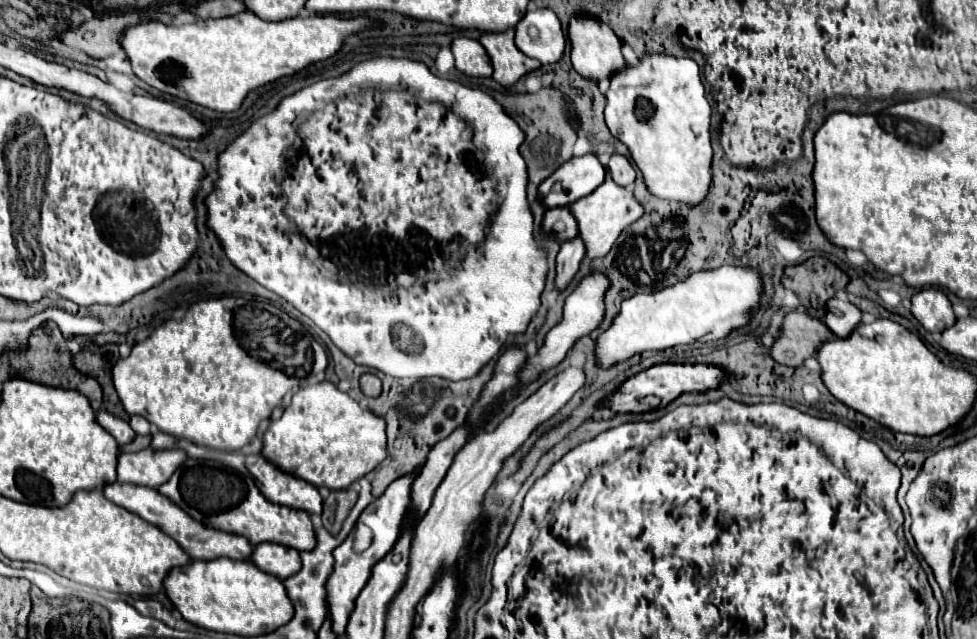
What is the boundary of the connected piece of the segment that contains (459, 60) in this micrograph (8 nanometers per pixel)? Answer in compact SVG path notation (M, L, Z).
M456 37L450 45L456 59L456 69L470 77L490 77L492 67L484 47L470 37Z

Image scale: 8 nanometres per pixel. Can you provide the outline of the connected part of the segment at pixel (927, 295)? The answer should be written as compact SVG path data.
M924 289L912 297L912 315L930 333L942 333L956 323L952 305L940 289Z

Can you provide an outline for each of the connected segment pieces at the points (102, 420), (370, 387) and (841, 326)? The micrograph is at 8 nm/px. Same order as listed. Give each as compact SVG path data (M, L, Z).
M98 409L98 411L96 411L96 419L98 419L98 423L100 423L120 445L122 445L122 443L130 443L130 441L134 439L134 435L136 435L136 433L132 431L132 427L128 425L128 421L112 415L112 413L106 411L106 409Z
M362 375L360 379L360 389L366 397L378 397L382 393L382 385L380 379L374 375Z
M830 299L830 303L826 303L826 313L822 321L836 337L848 337L850 331L860 323L860 309L850 301Z

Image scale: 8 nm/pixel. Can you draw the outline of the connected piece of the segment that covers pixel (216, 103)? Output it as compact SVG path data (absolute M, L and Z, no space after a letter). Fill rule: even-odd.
M242 11L230 17L220 17L220 19L206 19L198 21L194 25L164 25L164 23L138 23L132 27L126 27L120 37L120 45L128 55L128 61L132 65L132 71L138 79L148 83L150 87L176 95L180 89L188 101L202 105L212 111L228 113L236 111L246 97L250 89L256 89L268 81L274 81L284 75L292 75L304 67L308 67L314 61L322 61L332 57L340 45L344 43L344 37L348 33L362 31L366 27L372 27L374 21L366 17L356 17L356 19L340 19L332 15L314 15L314 17L292 17L292 19L282 19L282 21L264 21L256 17L250 11Z

